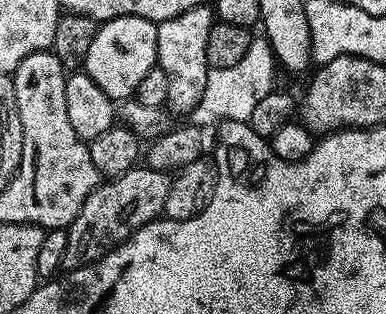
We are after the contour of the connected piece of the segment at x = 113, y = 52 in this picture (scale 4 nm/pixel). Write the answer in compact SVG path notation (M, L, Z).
M117 16L97 29L84 61L84 71L115 102L125 102L135 95L137 87L158 63L156 34L158 24L139 16Z

